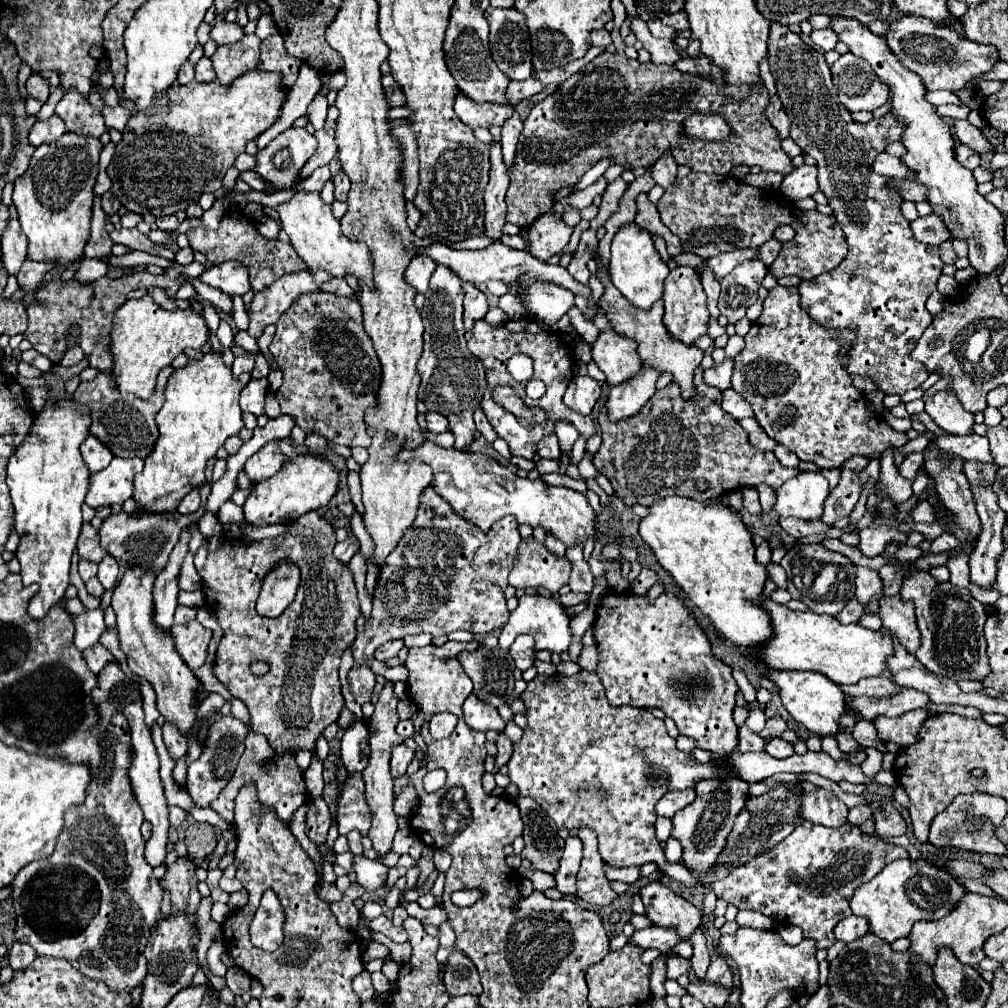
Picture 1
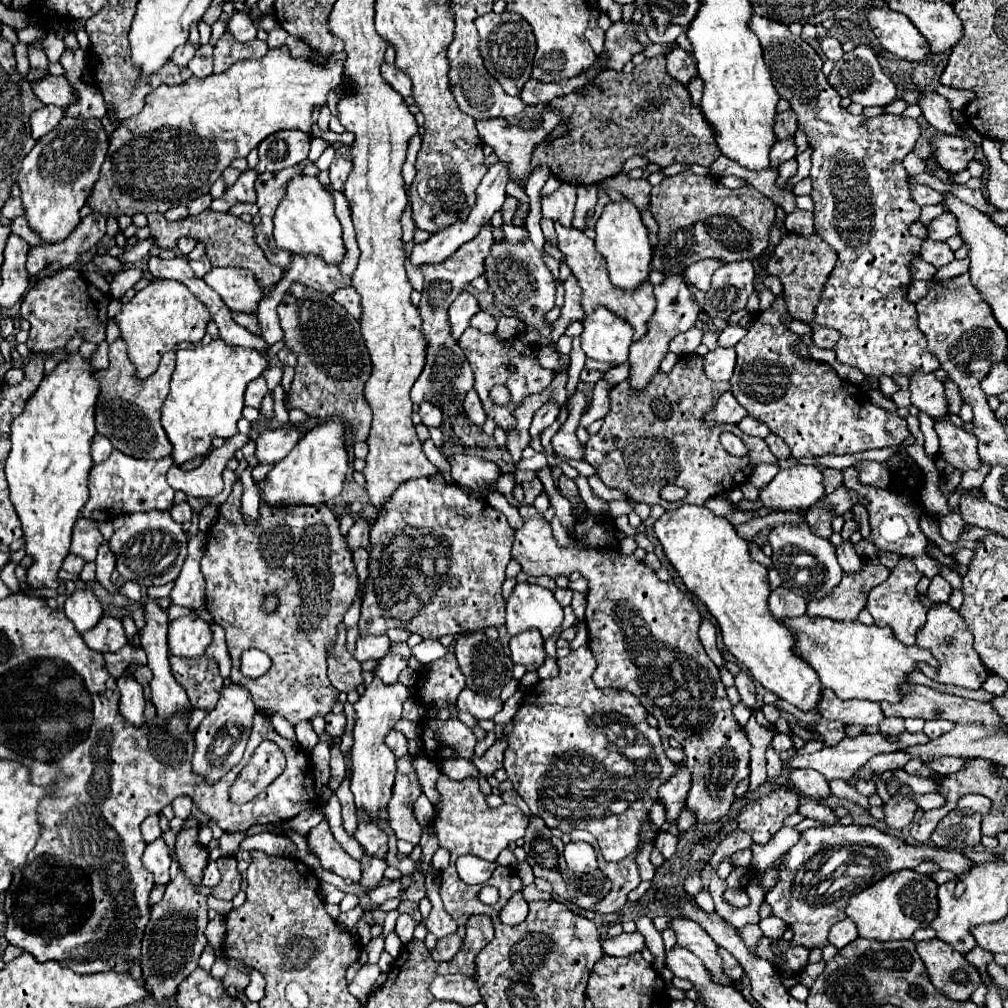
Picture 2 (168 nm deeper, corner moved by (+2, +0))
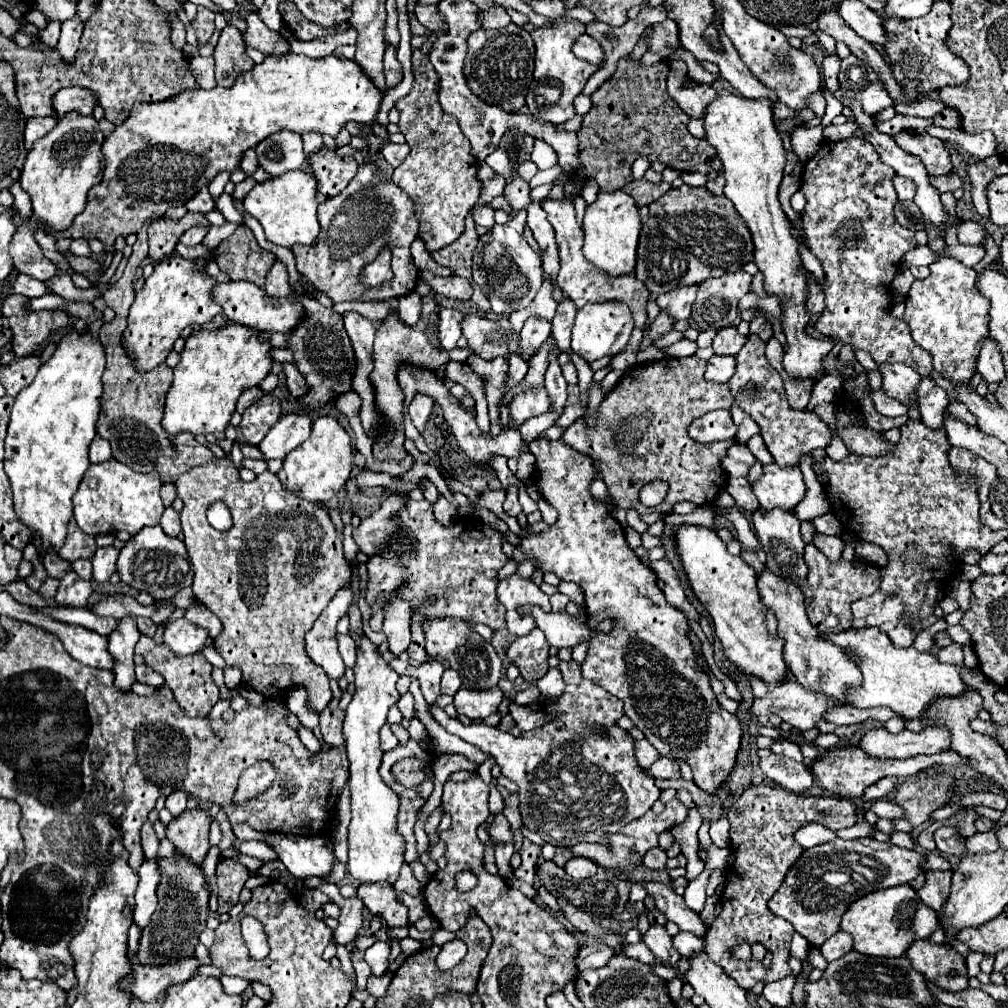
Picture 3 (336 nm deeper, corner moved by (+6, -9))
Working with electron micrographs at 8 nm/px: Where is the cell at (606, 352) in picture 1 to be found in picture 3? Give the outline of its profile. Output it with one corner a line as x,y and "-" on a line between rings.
609,302
609,304
587,304
577,312
575,324
573,324
573,340
571,350
577,352
585,362
593,362
605,356
619,354
625,344
629,342
633,330
633,318
625,304
621,302

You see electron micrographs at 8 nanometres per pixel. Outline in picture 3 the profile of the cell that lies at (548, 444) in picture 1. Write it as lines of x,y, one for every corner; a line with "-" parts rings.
555,348
549,356
549,368
545,372
545,390
549,392
549,398
553,400
551,412
563,412
563,408
567,406
567,382
557,364
557,354
559,350

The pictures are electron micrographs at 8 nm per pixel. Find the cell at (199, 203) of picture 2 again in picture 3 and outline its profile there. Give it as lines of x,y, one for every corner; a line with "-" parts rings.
201,188
201,190
185,204
185,206
187,206
189,212
201,212
201,214
207,214
207,212
215,210
215,200
211,198
211,194
209,194
207,188

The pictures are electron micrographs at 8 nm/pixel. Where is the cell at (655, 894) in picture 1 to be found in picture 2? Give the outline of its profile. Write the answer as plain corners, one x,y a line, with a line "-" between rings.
679,917
679,919
673,919
671,929
677,933
677,943
681,947
689,949
693,955
697,955
703,961
713,983
731,985
731,987
737,987
737,989
743,987
741,981
733,981
725,975
721,957
717,955
717,943
709,935
705,935
705,931
701,931
701,927
697,923

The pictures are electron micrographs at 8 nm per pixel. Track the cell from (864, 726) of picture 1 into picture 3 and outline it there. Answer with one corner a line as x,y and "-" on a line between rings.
894,832
890,836
890,841
899,847
907,848
910,850
913,850
915,845
912,837
910,837
909,834
903,832

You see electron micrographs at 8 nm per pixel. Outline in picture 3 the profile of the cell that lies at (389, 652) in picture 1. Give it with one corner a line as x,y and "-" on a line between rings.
337,634
337,640
339,640
339,652
341,652
341,658
343,658
345,666
353,668
355,656
357,656
357,644
355,644
355,640
349,634
347,636

